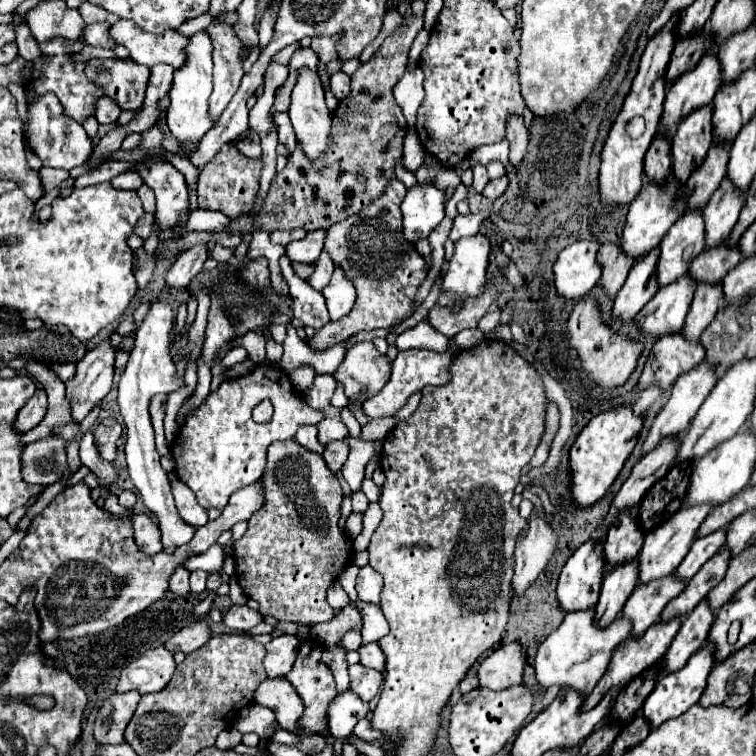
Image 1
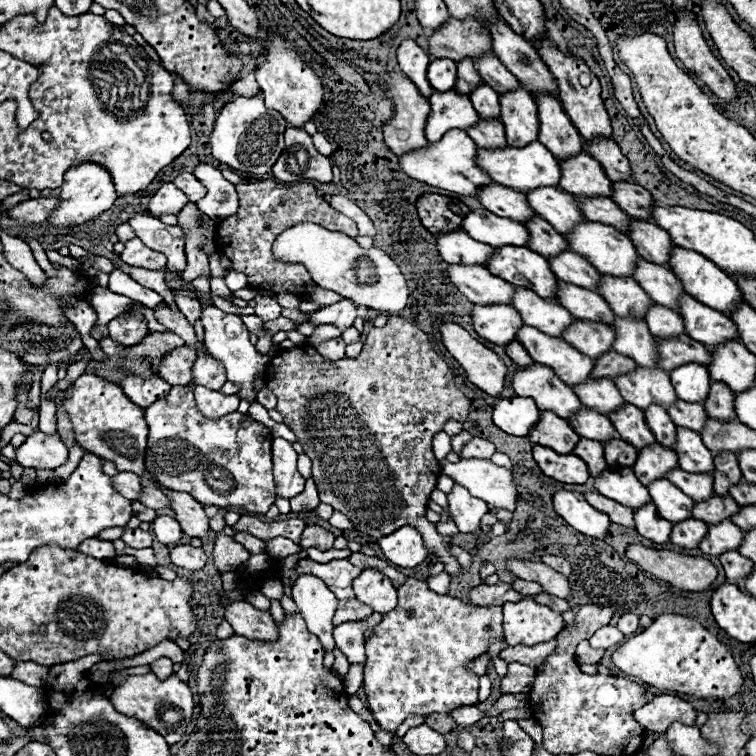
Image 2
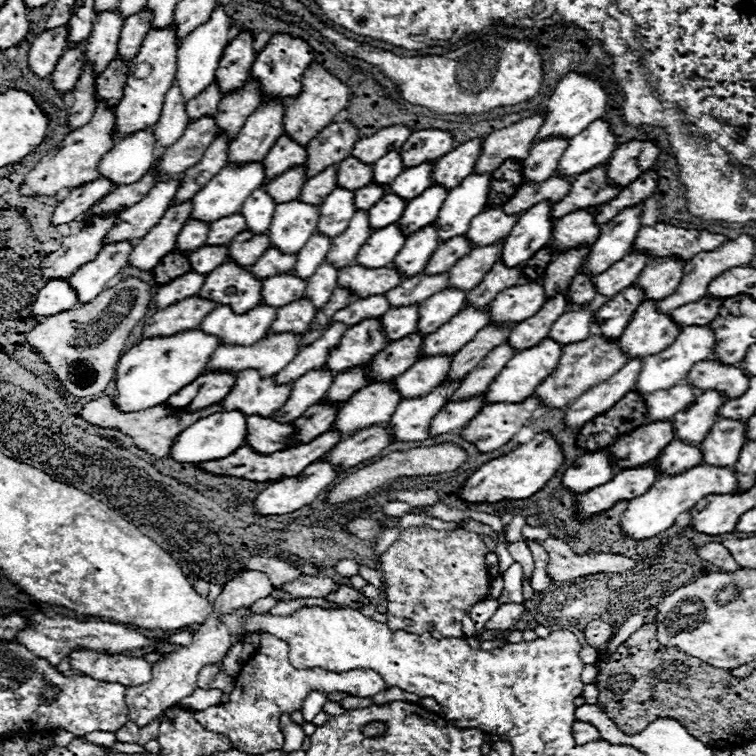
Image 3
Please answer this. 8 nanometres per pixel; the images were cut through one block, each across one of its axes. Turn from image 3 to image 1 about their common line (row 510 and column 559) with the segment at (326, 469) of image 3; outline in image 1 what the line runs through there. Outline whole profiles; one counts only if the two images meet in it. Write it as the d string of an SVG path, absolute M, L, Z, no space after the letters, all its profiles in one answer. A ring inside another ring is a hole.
M578 240L560 252L558 262L554 264L556 290L560 296L580 300L598 284L602 276L598 248L600 244L596 240Z

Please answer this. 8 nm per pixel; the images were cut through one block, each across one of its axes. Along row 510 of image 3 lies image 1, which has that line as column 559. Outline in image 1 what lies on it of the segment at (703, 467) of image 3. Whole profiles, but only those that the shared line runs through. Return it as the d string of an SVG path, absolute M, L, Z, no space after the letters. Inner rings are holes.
M588 608L588 610L574 610L566 614L562 624L540 644L536 654L536 664L534 664L536 680L540 686L544 688L550 688L552 684L574 686L584 696L588 696L594 690L594 686L598 684L598 680L602 678L602 674L610 664L612 650L632 632L632 622L624 616L614 618L612 624L604 628L596 626L594 612L596 612L594 608Z

